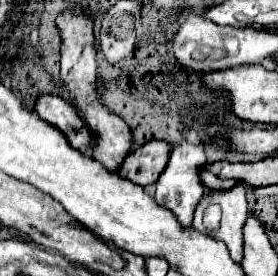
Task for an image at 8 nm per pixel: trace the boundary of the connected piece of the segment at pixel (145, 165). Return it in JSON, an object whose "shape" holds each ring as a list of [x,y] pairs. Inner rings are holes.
{"shape":[[[149,141],[133,149],[119,167],[119,175],[137,185],[155,183],[169,161],[169,149],[165,141]]]}

